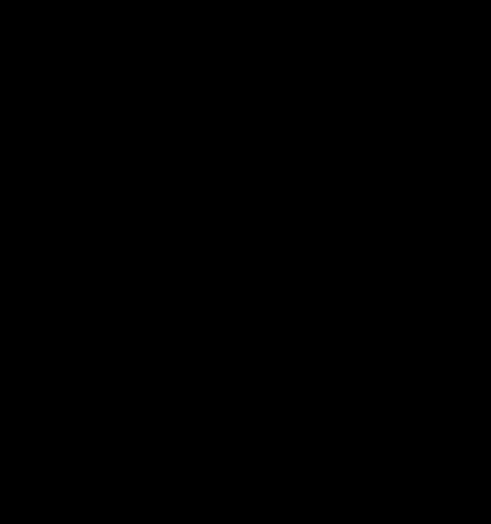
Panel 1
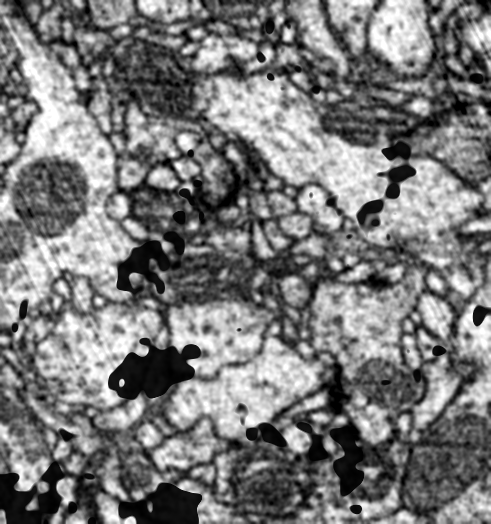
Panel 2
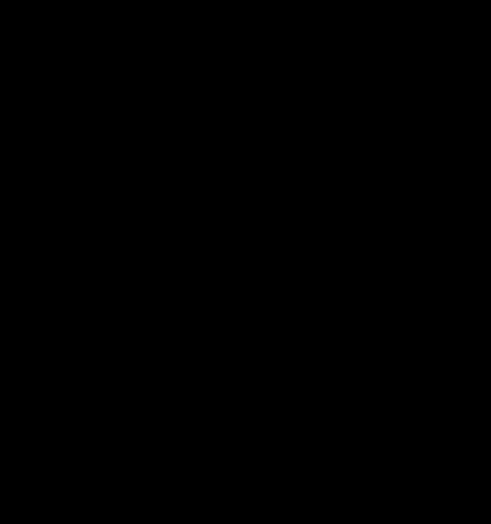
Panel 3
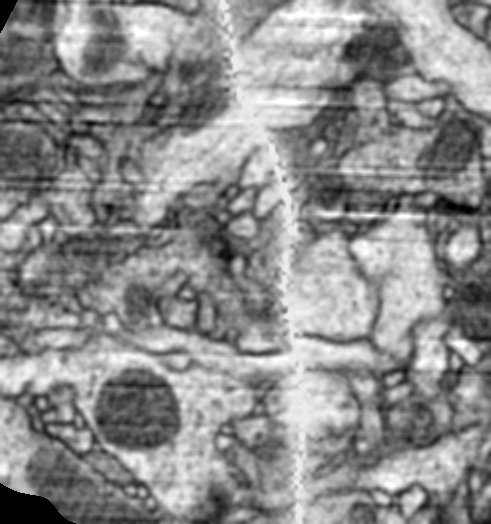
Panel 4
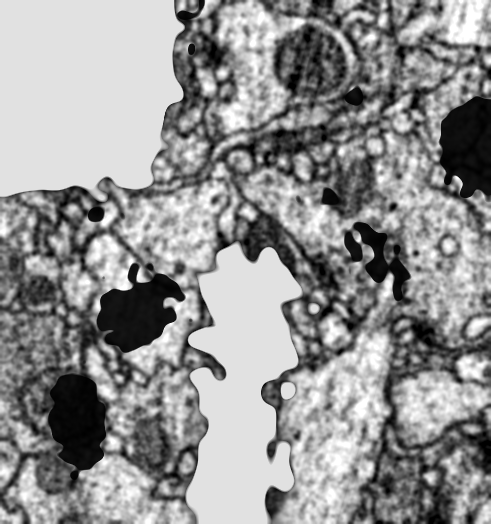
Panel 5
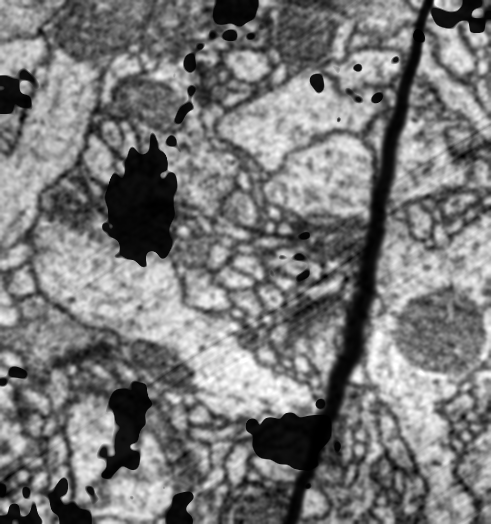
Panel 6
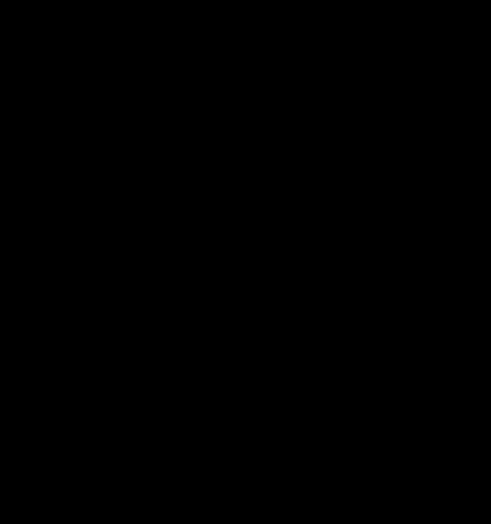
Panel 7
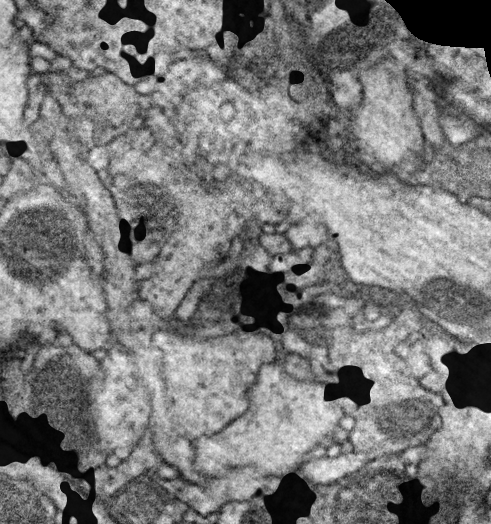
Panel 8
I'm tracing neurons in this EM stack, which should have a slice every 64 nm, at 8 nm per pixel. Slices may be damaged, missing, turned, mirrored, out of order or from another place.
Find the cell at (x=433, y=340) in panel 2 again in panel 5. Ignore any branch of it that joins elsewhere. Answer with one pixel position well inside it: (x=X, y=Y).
(x=187, y=464)

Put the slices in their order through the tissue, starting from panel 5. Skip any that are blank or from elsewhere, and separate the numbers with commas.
5, 8, 4, 6, 2

